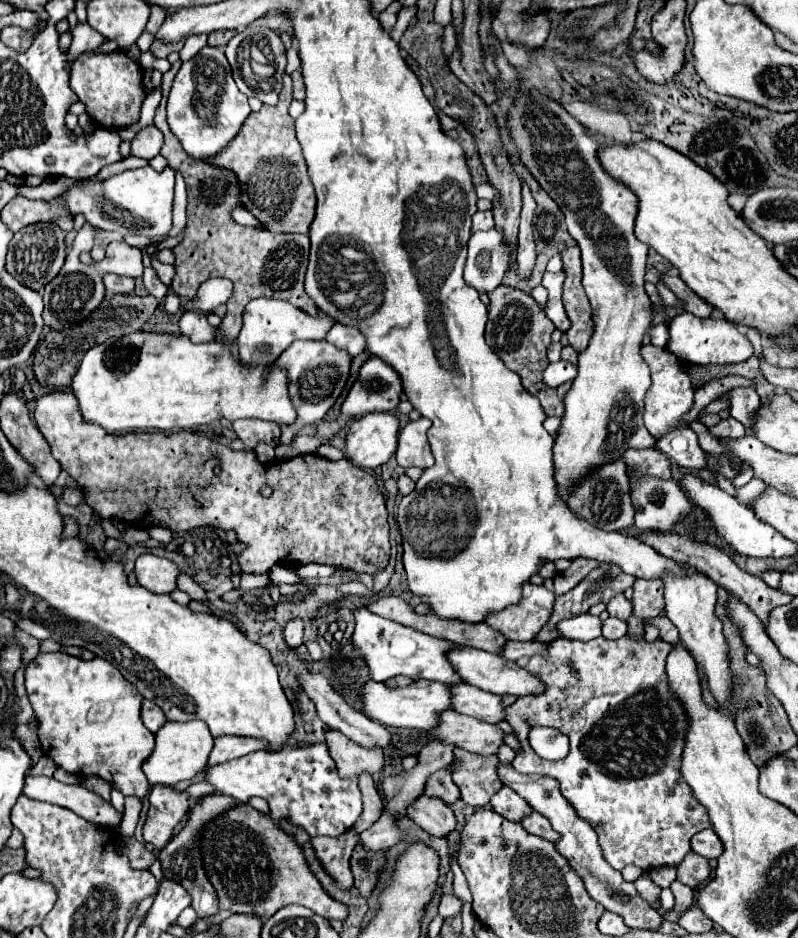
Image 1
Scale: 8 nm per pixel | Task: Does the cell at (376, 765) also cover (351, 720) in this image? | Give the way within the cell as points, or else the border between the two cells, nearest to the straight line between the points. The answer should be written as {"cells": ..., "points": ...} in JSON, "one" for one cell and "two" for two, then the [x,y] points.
{"cells":"two","points":[[329,728],[340,731],[340,733],[349,737],[352,741],[356,741],[356,743],[364,747],[372,748],[378,746],[385,752]]}

